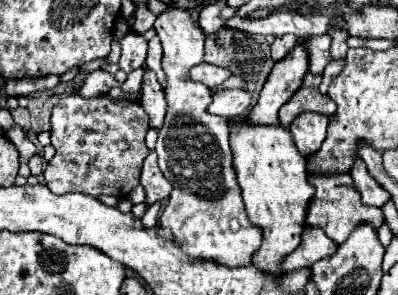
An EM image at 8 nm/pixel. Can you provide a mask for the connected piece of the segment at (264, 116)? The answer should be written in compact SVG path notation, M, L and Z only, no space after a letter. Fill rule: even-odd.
M298 44L282 62L274 64L256 106L248 114L248 120L252 124L280 124L278 110L300 88L306 72L308 72L308 54Z

